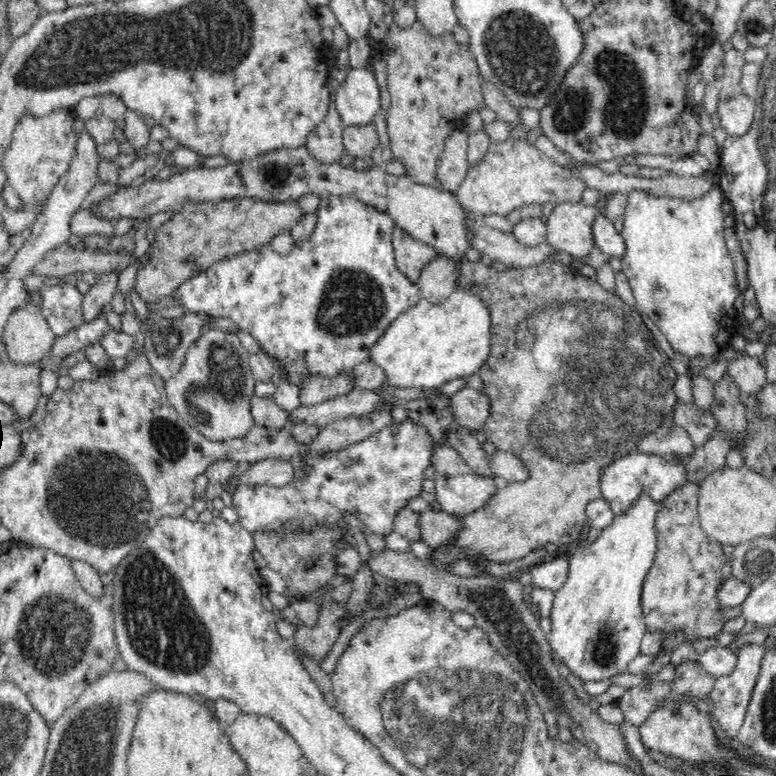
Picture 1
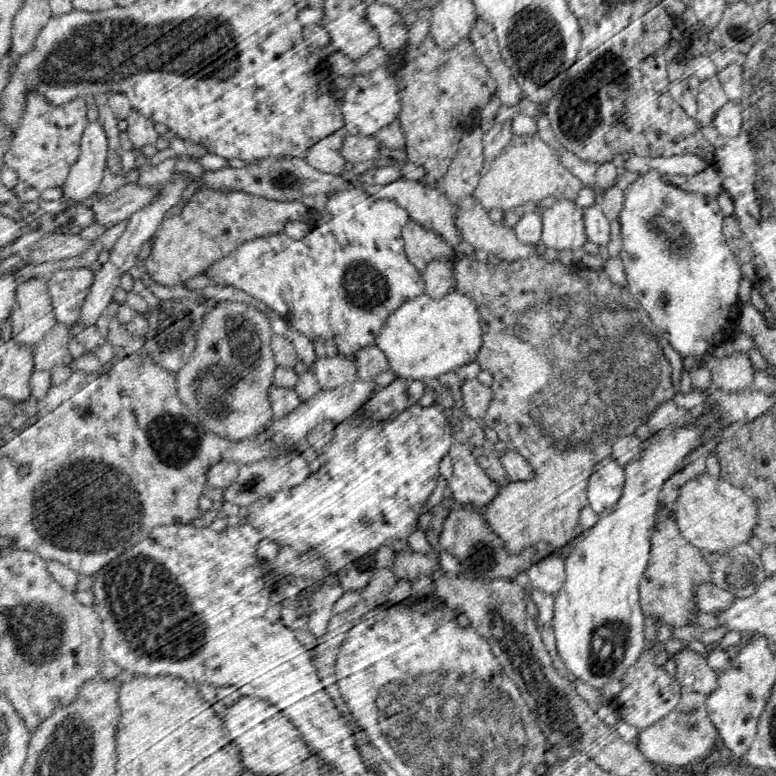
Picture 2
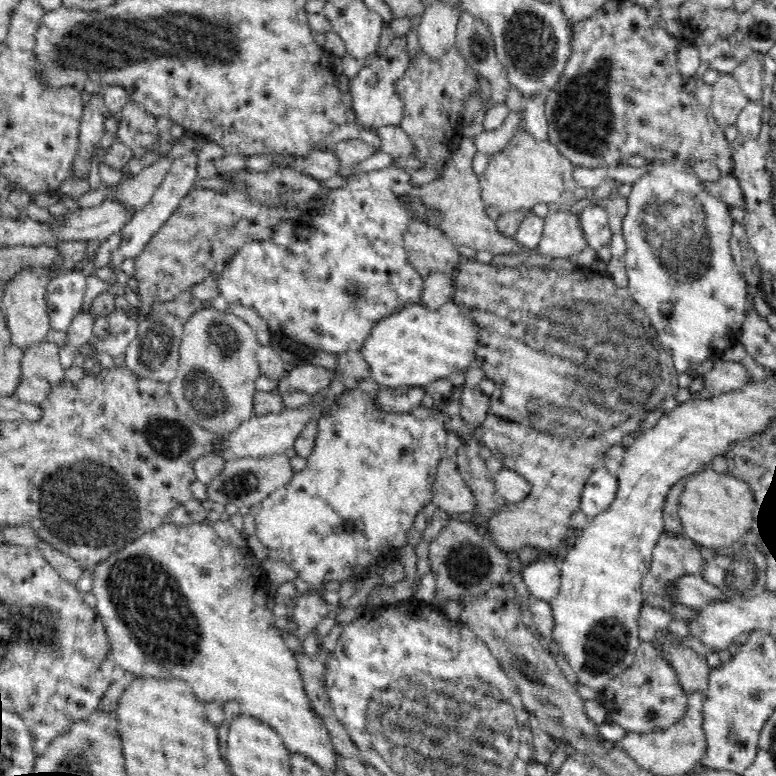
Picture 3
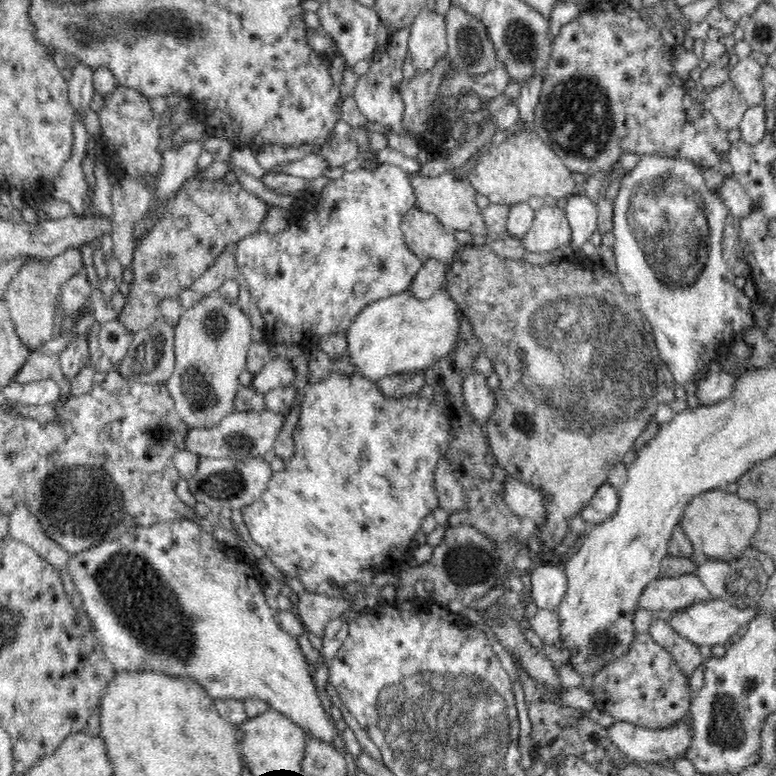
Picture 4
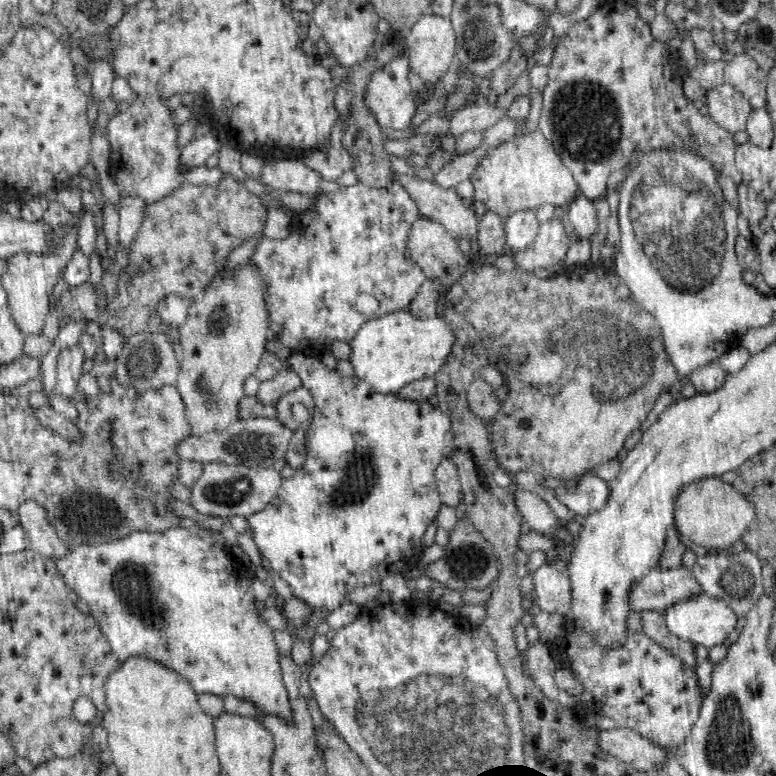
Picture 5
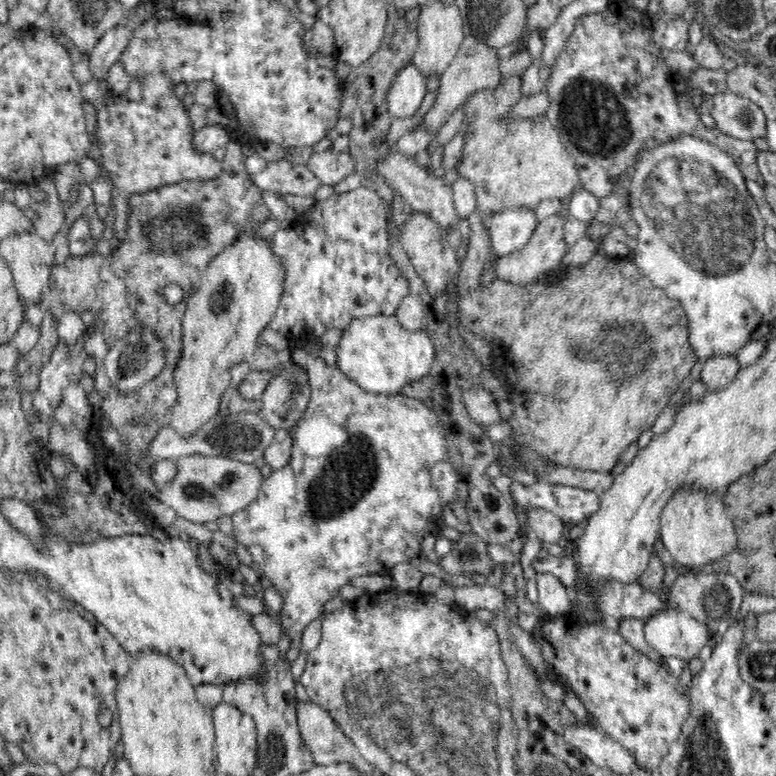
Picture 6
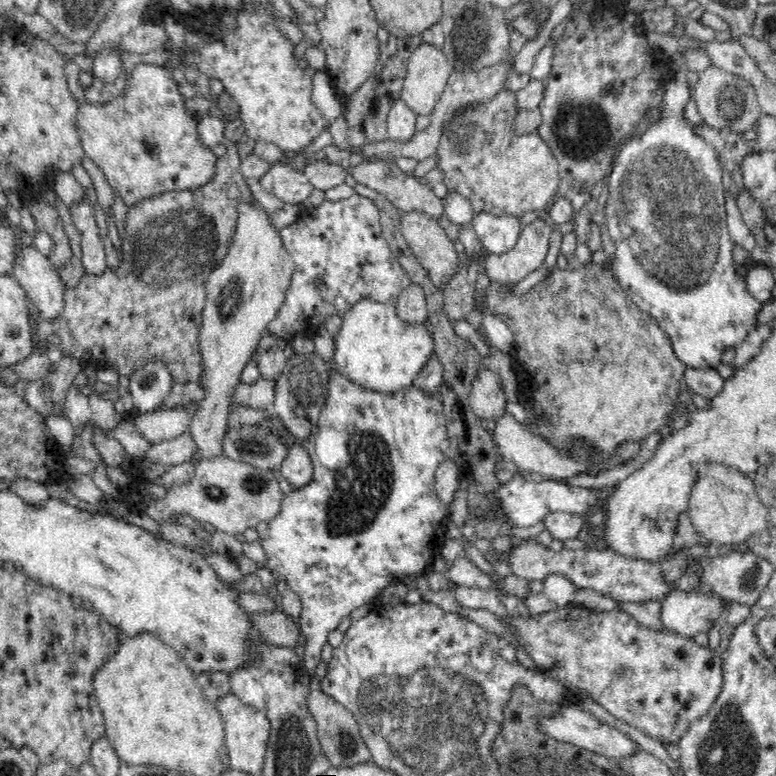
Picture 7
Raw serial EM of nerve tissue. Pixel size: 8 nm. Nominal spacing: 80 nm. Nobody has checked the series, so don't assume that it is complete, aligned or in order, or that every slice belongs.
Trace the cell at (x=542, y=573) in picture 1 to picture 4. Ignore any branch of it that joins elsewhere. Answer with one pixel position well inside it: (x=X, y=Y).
(x=549, y=585)

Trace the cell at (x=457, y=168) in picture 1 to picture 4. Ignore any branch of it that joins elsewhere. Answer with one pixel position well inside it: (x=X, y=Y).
(x=452, y=201)

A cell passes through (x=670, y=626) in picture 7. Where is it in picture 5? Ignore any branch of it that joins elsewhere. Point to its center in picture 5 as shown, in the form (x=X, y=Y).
(x=703, y=621)

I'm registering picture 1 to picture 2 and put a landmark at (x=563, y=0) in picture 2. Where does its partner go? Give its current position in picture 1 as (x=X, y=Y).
(x=551, y=1)

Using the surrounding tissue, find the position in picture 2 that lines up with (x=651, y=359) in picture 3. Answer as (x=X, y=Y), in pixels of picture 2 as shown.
(x=650, y=352)

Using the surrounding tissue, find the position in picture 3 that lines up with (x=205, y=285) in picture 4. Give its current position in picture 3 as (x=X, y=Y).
(x=209, y=288)

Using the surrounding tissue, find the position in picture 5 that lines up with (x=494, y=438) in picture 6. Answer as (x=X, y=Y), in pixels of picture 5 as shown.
(x=496, y=430)

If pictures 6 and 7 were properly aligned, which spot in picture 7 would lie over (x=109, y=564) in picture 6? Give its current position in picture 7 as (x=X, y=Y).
(x=115, y=551)

